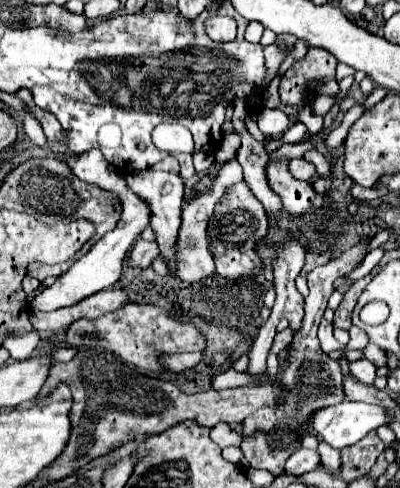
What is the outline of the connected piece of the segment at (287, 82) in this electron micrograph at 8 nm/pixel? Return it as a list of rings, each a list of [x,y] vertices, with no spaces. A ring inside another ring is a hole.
[[[310,48],[306,58],[288,68],[279,85],[281,102],[286,106],[300,108],[308,98],[306,84],[320,82],[317,94],[336,94],[336,58],[320,48]]]

